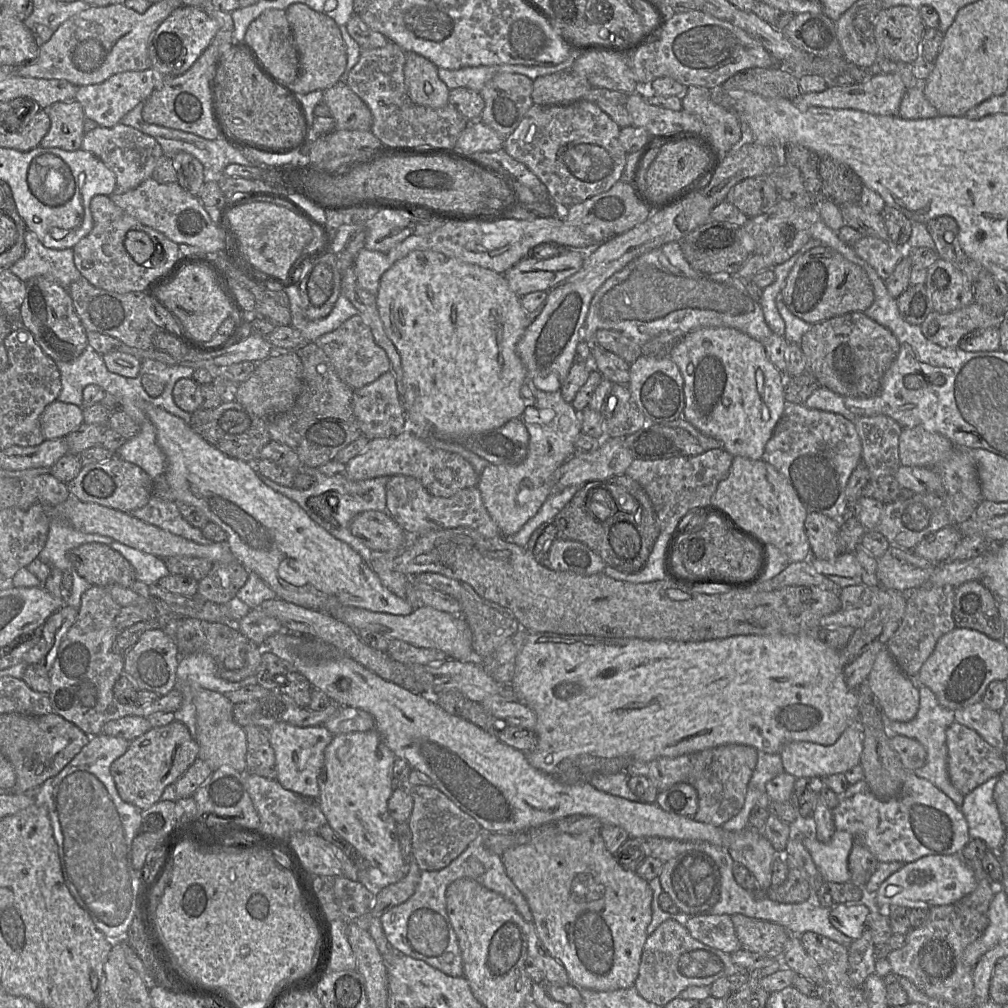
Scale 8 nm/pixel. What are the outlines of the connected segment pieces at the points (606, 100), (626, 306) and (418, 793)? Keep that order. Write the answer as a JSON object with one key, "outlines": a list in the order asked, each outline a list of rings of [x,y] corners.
{"outlines":[[[[592,88],[582,99],[596,104],[622,129],[632,125],[632,120],[626,109],[629,95],[606,88]]],[[[672,241],[629,262],[596,290],[580,329],[580,339],[593,343],[598,330],[608,329],[622,332],[642,346],[663,332],[682,338],[697,329],[719,327],[737,329],[762,344],[773,333],[765,321],[760,304],[747,291],[744,280],[736,274],[707,274],[694,270],[685,259],[679,242]]],[[[409,786],[414,806],[409,818],[412,853],[421,871],[439,871],[460,856],[483,831],[479,823],[461,810],[435,786]]]]}

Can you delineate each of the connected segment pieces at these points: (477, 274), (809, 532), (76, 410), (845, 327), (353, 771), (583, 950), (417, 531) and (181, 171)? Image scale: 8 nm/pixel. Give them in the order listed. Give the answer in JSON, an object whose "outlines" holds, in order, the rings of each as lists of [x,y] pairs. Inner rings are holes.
{"outlines":[[[[415,250],[394,263],[381,277],[376,295],[377,307],[384,330],[399,352],[403,370],[404,394],[401,397],[407,426],[413,433],[430,433],[441,440],[460,441],[472,434],[499,428],[508,421],[521,418],[525,413],[526,398],[532,399],[527,387],[527,370],[516,352],[516,345],[528,327],[528,313],[520,297],[509,287],[503,274],[447,257],[433,250]]],[[[808,513],[805,519],[805,531],[811,546],[811,552],[818,559],[833,559],[839,554],[838,520],[820,513]]],[[[59,400],[49,404],[39,418],[40,428],[46,440],[65,438],[83,422],[81,407]]],[[[851,312],[812,324],[803,335],[800,347],[805,356],[806,370],[814,376],[821,387],[848,397],[867,398],[876,395],[881,388],[884,373],[899,354],[900,344],[895,334],[877,323],[864,312]]],[[[375,730],[337,734],[324,750],[324,766],[318,777],[318,803],[331,828],[383,875],[383,885],[401,880],[407,874],[398,835],[397,823],[388,810],[388,801],[395,789],[393,784],[393,767],[395,754],[385,744],[383,738]]],[[[545,824],[527,832],[527,840],[502,854],[508,877],[525,897],[536,932],[548,953],[566,969],[570,983],[577,988],[613,991],[634,986],[647,927],[652,919],[653,891],[636,871],[623,868],[610,853],[600,830],[572,835]]],[[[394,475],[386,484],[386,513],[410,536],[416,537],[427,531],[471,528],[486,538],[502,536],[495,521],[487,511],[477,486],[465,488],[451,497],[430,494],[421,482],[410,476]]],[[[179,152],[172,158],[178,184],[194,196],[199,196],[208,174],[202,163],[193,155]]]]}

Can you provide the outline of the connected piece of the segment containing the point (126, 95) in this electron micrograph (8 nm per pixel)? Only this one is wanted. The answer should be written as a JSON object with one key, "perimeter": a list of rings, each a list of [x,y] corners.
{"perimeter":[[[153,68],[120,72],[100,84],[78,87],[75,100],[81,104],[86,118],[95,121],[100,127],[111,128],[138,103],[146,100],[154,90],[160,88],[168,78],[172,77],[165,77]]]}

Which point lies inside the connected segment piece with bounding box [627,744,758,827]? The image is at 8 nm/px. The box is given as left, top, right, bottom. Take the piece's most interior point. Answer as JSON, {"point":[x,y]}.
{"point":[720,775]}

